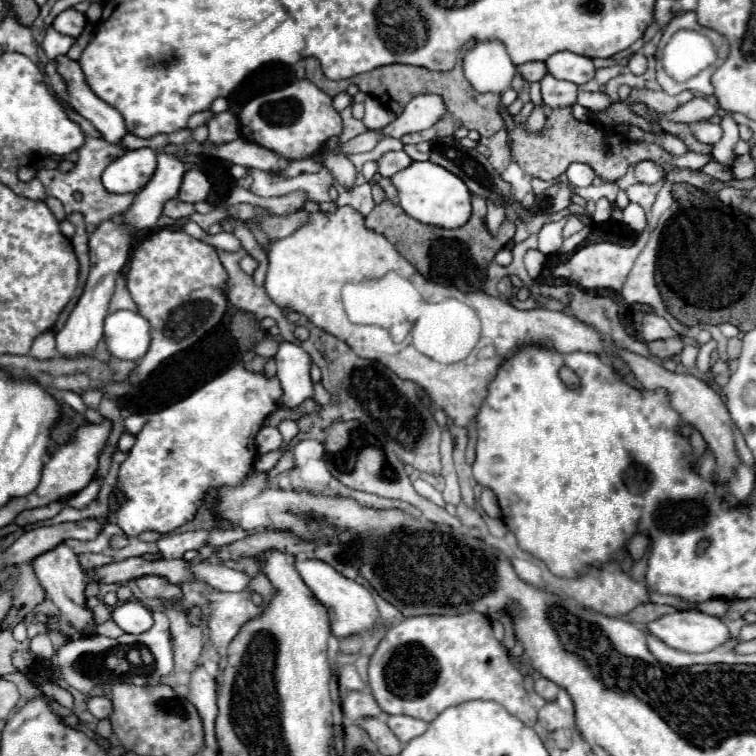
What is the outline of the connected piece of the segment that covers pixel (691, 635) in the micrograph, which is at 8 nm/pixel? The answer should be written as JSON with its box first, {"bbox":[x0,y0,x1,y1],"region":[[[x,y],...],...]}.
{"bbox":[647,610,729,652],"region":[[[689,610],[665,614],[647,624],[647,632],[681,652],[709,652],[729,638],[719,618]]]}

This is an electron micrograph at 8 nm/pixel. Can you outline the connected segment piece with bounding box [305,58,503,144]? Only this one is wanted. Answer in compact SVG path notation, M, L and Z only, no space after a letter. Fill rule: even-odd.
M305 58L305 70L307 70L307 80L311 80L319 90L323 90L325 94L329 94L331 98L345 92L349 84L359 86L361 92L367 92L369 96L381 98L385 94L385 106L393 104L393 112L399 116L407 102L411 102L417 94L439 94L443 98L443 102L447 104L447 114L441 122L437 122L435 126L431 126L429 130L421 130L409 136L403 136L401 142L403 144L419 144L419 142L427 142L433 138L443 138L443 136L451 136L453 130L457 130L457 126L465 126L467 130L477 130L479 134L495 134L501 126L503 120L499 116L499 94L477 94L477 90L473 90L473 86L469 86L469 80L465 78L461 66L455 66L449 72L433 72L433 70L425 70L425 68L417 68L417 66L405 66L405 64L391 64L391 66L379 66L371 72L359 74L353 80L343 80L343 82L335 82L329 80L319 62L315 58Z

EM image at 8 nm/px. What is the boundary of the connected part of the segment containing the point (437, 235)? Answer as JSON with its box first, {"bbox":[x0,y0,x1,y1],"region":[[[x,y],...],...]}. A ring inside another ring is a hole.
{"bbox":[365,196,515,292],"region":[[[473,196],[473,216],[471,220],[455,230],[439,228],[439,226],[425,226],[405,214],[399,204],[393,204],[389,200],[383,200],[373,208],[373,212],[365,218],[365,226],[369,230],[377,230],[379,234],[385,234],[389,242],[399,250],[401,256],[405,256],[427,280],[443,284],[443,286],[457,286],[465,292],[477,292],[483,290],[483,282],[487,276],[487,266],[491,264],[493,256],[513,238],[515,226],[511,222],[505,222],[499,230],[499,236],[491,236],[485,228],[485,200],[479,196]]]}

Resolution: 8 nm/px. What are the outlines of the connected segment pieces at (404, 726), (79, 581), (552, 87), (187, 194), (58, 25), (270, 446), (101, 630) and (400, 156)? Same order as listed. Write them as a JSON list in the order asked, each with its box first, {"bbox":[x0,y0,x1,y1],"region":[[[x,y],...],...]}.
[{"bbox":[387,716,427,744],"region":[[[387,716],[387,726],[393,730],[401,744],[411,742],[413,738],[421,736],[427,730],[427,722],[411,716]]]},{"bbox":[31,544,93,636],"region":[[[59,544],[53,550],[47,550],[43,554],[39,554],[33,562],[31,562],[41,586],[45,588],[47,598],[51,598],[55,602],[55,606],[61,610],[61,614],[75,626],[79,628],[77,636],[85,636],[83,628],[85,624],[93,622],[93,614],[85,604],[85,576],[83,576],[83,568],[75,556],[75,552],[67,546],[67,544]]]},{"bbox":[539,74,577,110],"region":[[[547,74],[539,84],[541,84],[543,104],[553,110],[573,106],[577,102],[577,86],[573,82],[563,82]]]},{"bbox":[177,168,211,204],"region":[[[191,168],[191,170],[187,170],[185,176],[183,176],[183,182],[181,182],[181,188],[179,188],[179,196],[177,196],[177,198],[179,198],[181,202],[191,202],[191,204],[195,204],[195,202],[207,200],[209,190],[211,190],[211,184],[209,184],[207,176],[205,176],[201,170]]]},{"bbox":[53,8,87,36],"region":[[[67,8],[63,10],[55,20],[53,20],[53,28],[61,34],[67,34],[67,36],[79,36],[85,28],[87,20],[85,20],[85,14],[77,12],[75,8]]]},{"bbox":[255,426,281,454],"region":[[[263,426],[255,438],[257,442],[257,452],[265,454],[271,450],[277,450],[281,446],[281,434],[275,426]]]},{"bbox":[87,619,124,638],"region":[[[112,619],[102,625],[89,624],[89,626],[87,626],[87,632],[89,632],[89,634],[93,632],[98,633],[109,638],[118,638],[124,634],[124,631],[119,628]]]},{"bbox":[379,150,413,176],"region":[[[401,150],[401,152],[387,152],[381,156],[379,160],[379,172],[381,176],[393,176],[405,168],[409,168],[413,164],[413,160]]]}]

